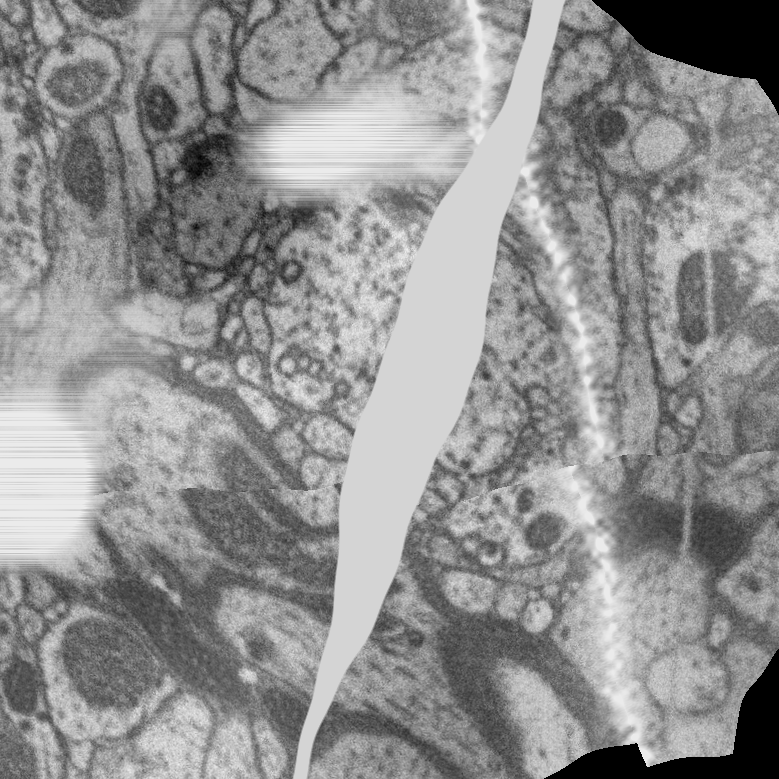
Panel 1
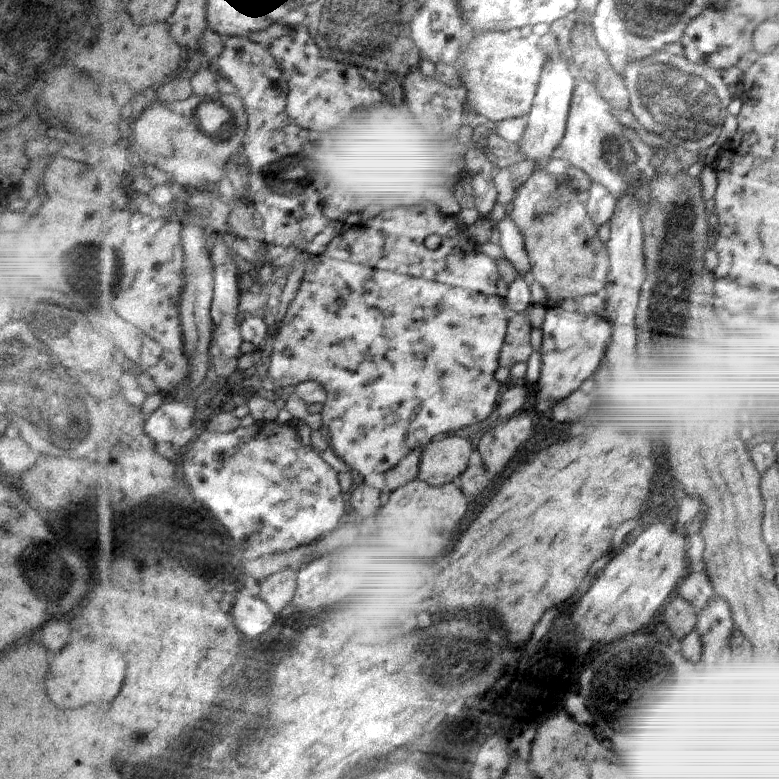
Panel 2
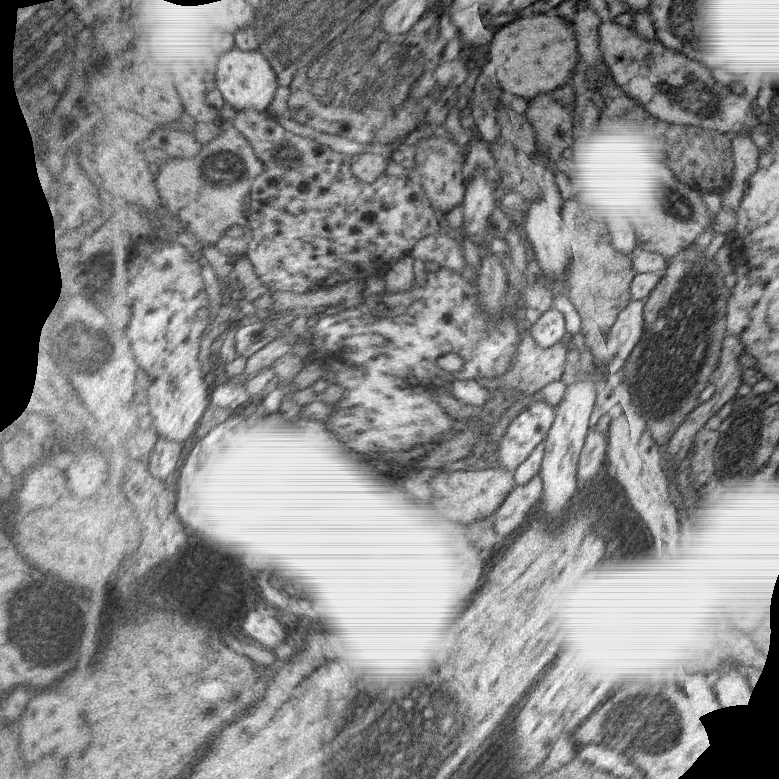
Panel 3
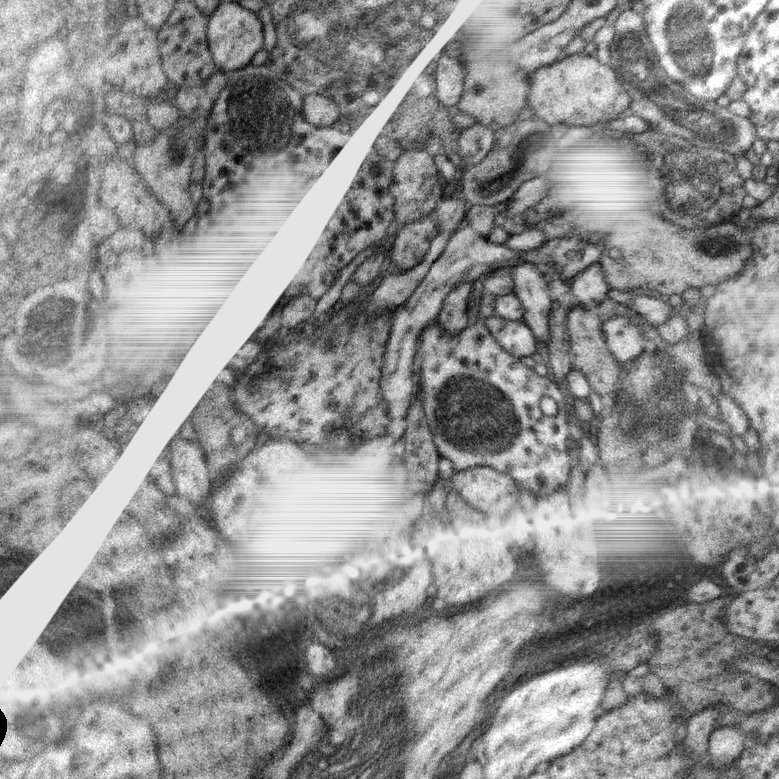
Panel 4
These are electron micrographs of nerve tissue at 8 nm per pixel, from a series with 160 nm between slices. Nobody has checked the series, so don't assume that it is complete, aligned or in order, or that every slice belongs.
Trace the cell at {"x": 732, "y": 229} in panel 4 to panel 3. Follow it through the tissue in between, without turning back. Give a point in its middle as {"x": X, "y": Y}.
{"x": 666, "y": 213}

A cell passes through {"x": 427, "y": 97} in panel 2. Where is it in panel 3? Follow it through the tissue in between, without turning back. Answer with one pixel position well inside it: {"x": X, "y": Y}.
{"x": 438, "y": 165}

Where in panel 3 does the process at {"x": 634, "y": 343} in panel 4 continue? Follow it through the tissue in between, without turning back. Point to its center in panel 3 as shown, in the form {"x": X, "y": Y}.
{"x": 625, "y": 335}

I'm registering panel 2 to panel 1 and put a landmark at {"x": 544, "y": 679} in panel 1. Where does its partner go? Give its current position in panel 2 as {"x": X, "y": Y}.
{"x": 240, "y": 678}

